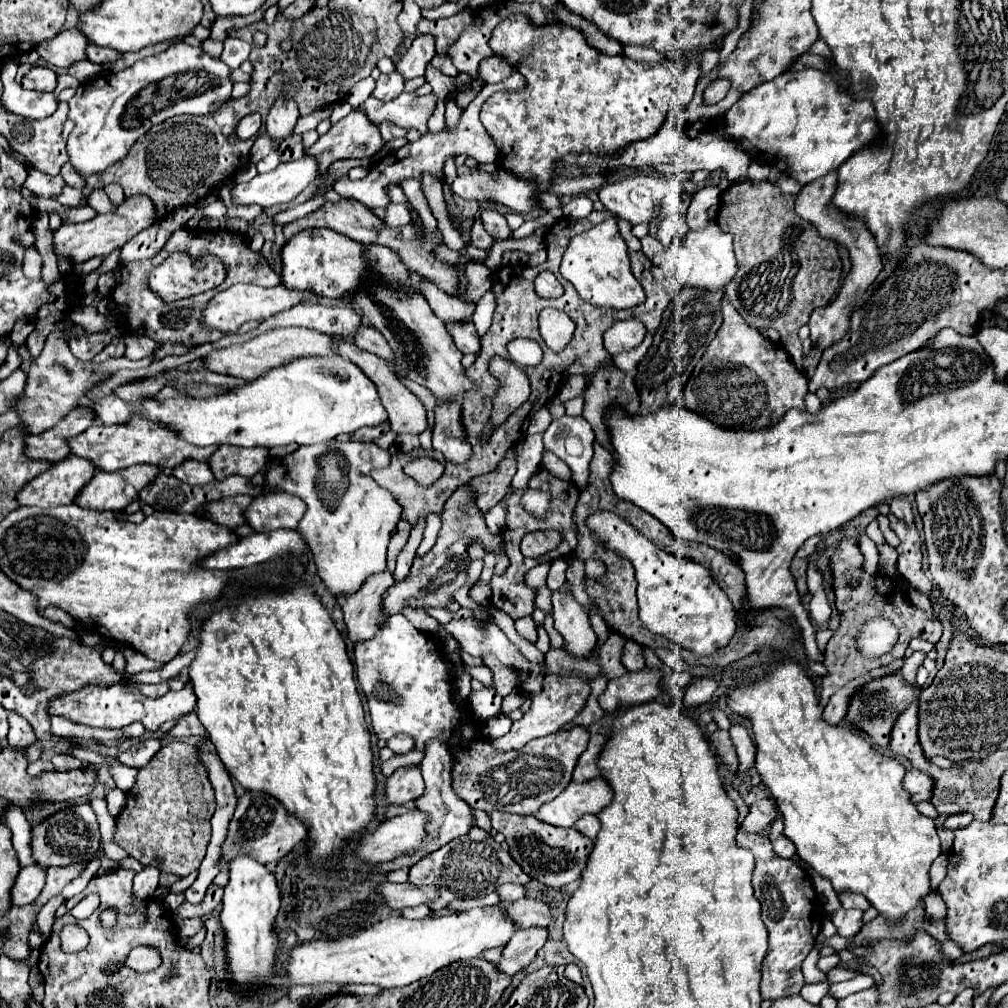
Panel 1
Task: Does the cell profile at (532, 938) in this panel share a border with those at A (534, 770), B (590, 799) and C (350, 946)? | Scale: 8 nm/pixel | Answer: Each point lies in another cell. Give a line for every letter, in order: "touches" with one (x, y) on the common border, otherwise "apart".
A: apart
B: apart
C: touches (511, 937)

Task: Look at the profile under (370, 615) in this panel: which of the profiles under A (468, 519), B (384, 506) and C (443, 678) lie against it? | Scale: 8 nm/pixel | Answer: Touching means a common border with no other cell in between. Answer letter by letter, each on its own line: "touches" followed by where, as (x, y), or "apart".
A: touches (381, 598)
B: touches (361, 583)
C: touches (375, 635)

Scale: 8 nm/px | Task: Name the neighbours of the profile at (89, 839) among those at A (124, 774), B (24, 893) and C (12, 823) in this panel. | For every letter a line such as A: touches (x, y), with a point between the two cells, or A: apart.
A: apart
B: touches (42, 864)
C: touches (30, 846)

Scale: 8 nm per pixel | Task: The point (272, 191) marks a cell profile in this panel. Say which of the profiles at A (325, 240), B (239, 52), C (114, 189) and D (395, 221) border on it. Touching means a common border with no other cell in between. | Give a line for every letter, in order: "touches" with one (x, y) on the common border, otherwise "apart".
A: apart
B: apart
C: apart
D: apart

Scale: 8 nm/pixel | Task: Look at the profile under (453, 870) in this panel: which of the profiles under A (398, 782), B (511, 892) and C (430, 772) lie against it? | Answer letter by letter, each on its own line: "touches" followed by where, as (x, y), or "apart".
A: apart
B: touches (510, 883)
C: touches (443, 845)

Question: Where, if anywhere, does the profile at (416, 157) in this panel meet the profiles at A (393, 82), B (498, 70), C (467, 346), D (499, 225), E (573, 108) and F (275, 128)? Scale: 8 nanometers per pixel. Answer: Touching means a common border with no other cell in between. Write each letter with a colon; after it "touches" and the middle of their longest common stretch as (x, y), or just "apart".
A: apart
B: touches (499, 81)
C: apart
D: apart
E: touches (487, 99)
F: apart

